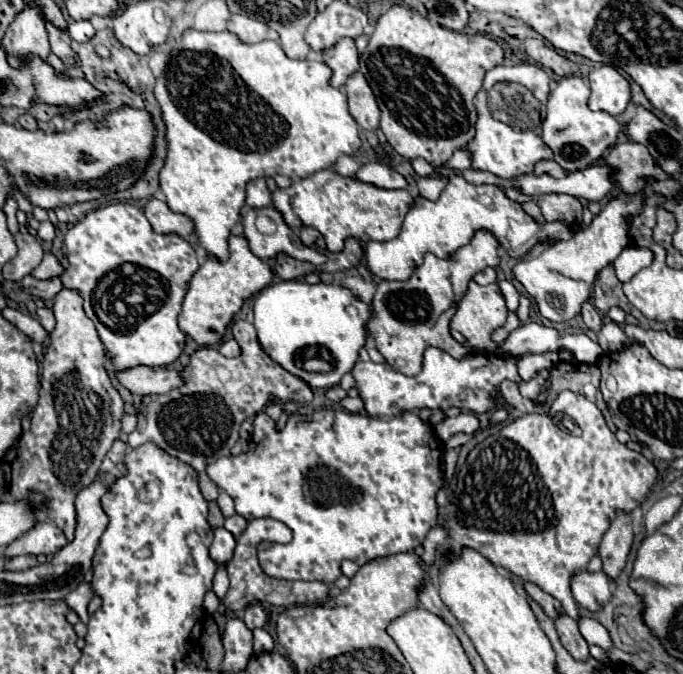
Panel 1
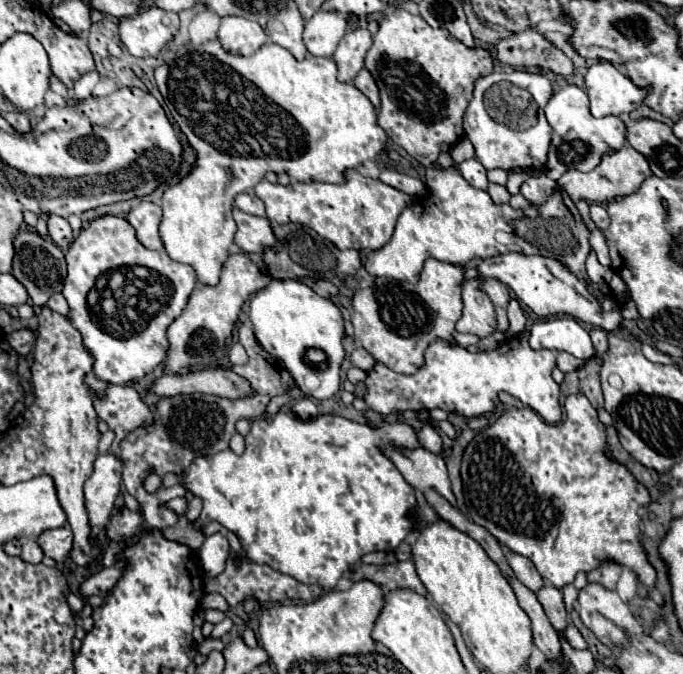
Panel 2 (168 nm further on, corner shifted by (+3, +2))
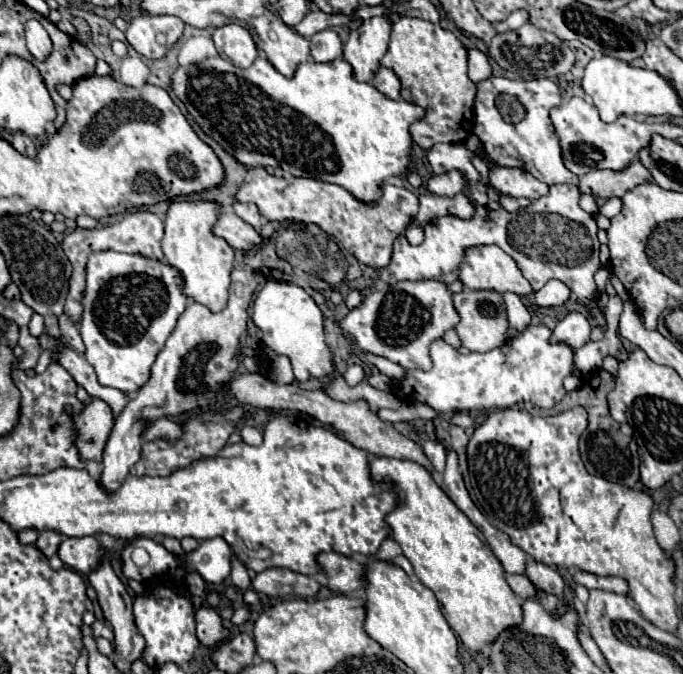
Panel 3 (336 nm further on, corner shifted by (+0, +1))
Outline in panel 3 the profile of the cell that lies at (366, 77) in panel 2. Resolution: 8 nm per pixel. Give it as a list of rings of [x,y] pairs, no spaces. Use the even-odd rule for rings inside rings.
[[[380,67],[372,79],[372,85],[388,99],[400,99],[400,81],[396,79],[396,75],[392,75],[392,71],[388,71],[386,67]]]

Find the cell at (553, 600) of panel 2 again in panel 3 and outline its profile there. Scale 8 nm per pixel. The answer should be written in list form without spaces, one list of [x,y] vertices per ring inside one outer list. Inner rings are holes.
[[[528,561],[526,567],[526,577],[538,587],[538,591],[562,597],[564,595],[564,579],[560,577],[560,573],[544,563],[538,561]]]

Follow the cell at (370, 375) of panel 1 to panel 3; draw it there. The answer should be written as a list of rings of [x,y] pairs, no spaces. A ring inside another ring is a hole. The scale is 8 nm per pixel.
[[[528,325],[522,335],[514,337],[514,347],[508,345],[508,351],[504,349],[492,349],[488,353],[460,353],[454,347],[450,347],[444,339],[436,339],[430,345],[430,357],[432,357],[432,369],[430,371],[406,371],[400,381],[394,381],[396,395],[406,403],[424,403],[438,413],[458,413],[458,411],[482,411],[492,407],[510,407],[520,401],[532,401],[534,405],[542,409],[552,409],[556,403],[560,403],[566,394],[563,379],[572,373],[572,349],[568,345],[550,345],[550,329],[544,325]]]

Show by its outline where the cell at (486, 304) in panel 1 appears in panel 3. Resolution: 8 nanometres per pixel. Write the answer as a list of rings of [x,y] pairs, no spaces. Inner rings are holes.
[[[464,289],[454,295],[454,305],[456,305],[456,311],[460,313],[460,323],[456,325],[456,333],[466,349],[484,353],[484,351],[502,347],[508,341],[508,337],[506,337],[508,317],[506,317],[506,307],[504,307],[500,293]]]

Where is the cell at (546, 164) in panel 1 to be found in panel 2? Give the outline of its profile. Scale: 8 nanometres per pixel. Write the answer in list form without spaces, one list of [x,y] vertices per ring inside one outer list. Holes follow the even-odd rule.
[[[623,146],[621,150],[617,150],[609,156],[603,156],[601,164],[589,172],[579,172],[579,170],[565,172],[557,180],[557,184],[559,184],[559,188],[563,188],[573,198],[573,202],[579,202],[579,200],[611,202],[611,200],[615,200],[615,196],[627,196],[627,194],[637,192],[641,182],[649,176],[651,176],[651,170],[649,170],[645,156],[639,154],[637,150],[633,150],[631,146]]]

